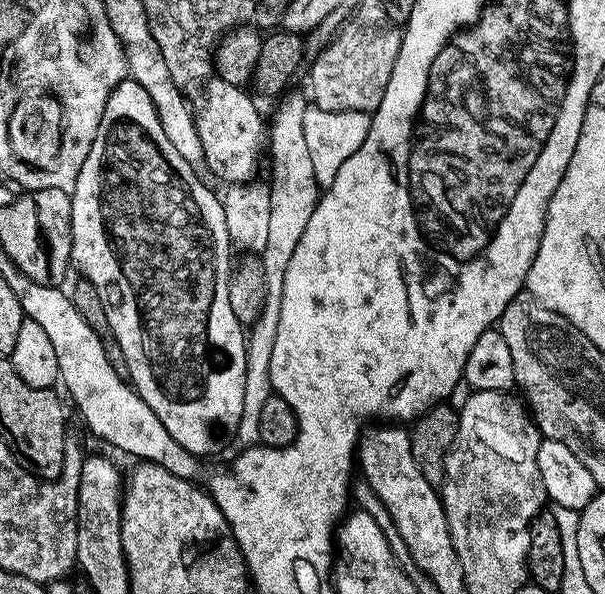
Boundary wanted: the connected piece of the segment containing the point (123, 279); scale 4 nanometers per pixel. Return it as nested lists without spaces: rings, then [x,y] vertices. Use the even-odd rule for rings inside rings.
[[[130,77],[122,79],[122,81],[109,93],[109,101],[101,113],[101,125],[97,129],[97,137],[93,141],[93,149],[89,149],[89,157],[85,157],[85,165],[81,165],[80,167],[81,173],[77,173],[77,185],[69,192],[71,196],[71,262],[74,270],[79,270],[78,274],[82,276],[82,278],[89,280],[93,285],[93,289],[97,289],[97,293],[101,293],[101,305],[105,305],[105,317],[109,317],[109,329],[113,333],[117,345],[121,345],[121,353],[125,353],[129,382],[141,397],[141,401],[145,401],[145,405],[149,405],[149,409],[153,409],[153,413],[157,415],[157,421],[161,421],[161,425],[165,425],[165,429],[169,431],[169,437],[173,437],[173,441],[177,441],[177,445],[181,445],[189,453],[193,453],[200,457],[215,455],[227,442],[230,441],[231,443],[238,433],[238,422],[241,418],[241,409],[244,402],[247,351],[244,324],[239,323],[237,317],[233,317],[233,309],[229,306],[229,281],[231,280],[231,272],[233,270],[233,259],[231,263],[233,248],[231,246],[231,238],[227,232],[227,226],[225,225],[225,213],[223,212],[220,196],[218,194],[214,195],[214,193],[199,180],[199,175],[195,172],[198,170],[196,170],[192,164],[187,163],[185,157],[181,157],[181,153],[177,153],[177,149],[173,149],[173,144],[170,143],[169,137],[165,137],[165,129],[161,129],[161,121],[157,117],[157,109],[153,105],[149,93],[145,93],[145,89],[141,89],[141,85],[137,85],[137,81]]]

